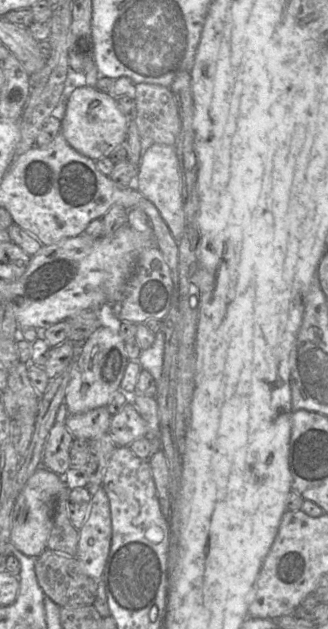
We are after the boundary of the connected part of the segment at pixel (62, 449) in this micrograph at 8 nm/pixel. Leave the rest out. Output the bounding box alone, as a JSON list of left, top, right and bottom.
[42,423,74,477]

